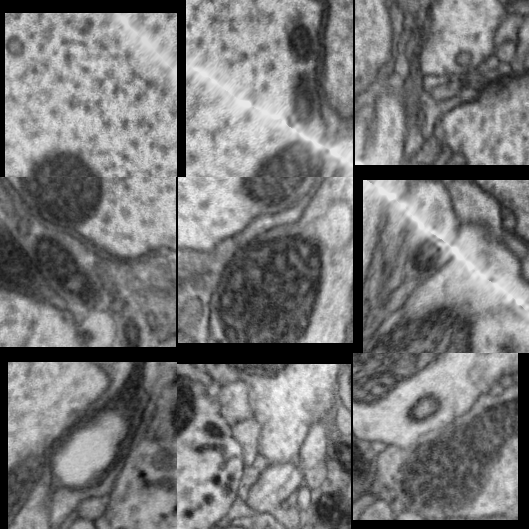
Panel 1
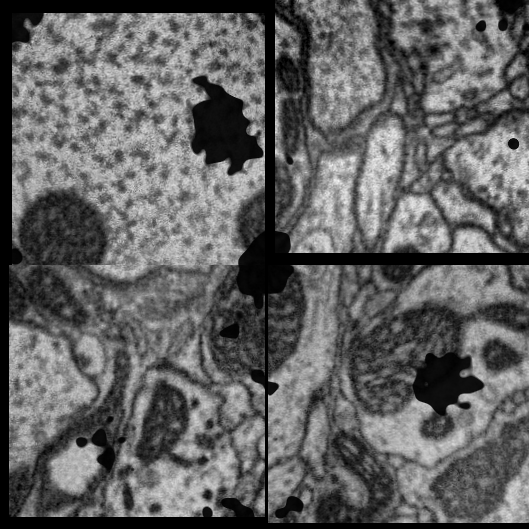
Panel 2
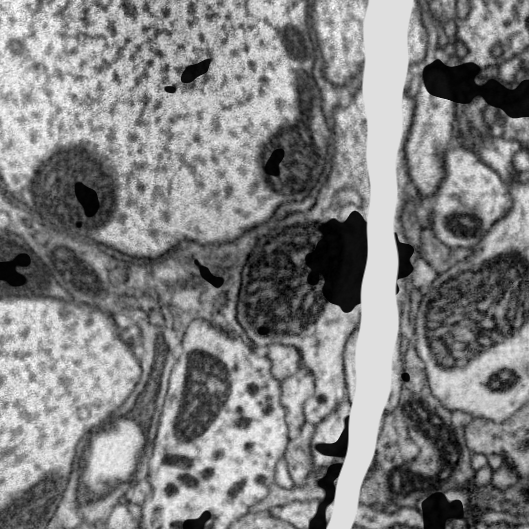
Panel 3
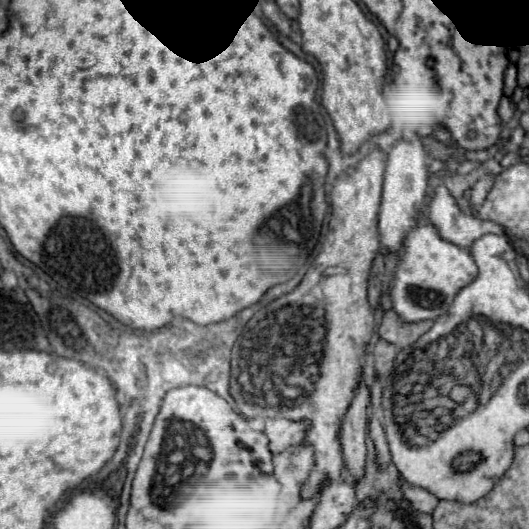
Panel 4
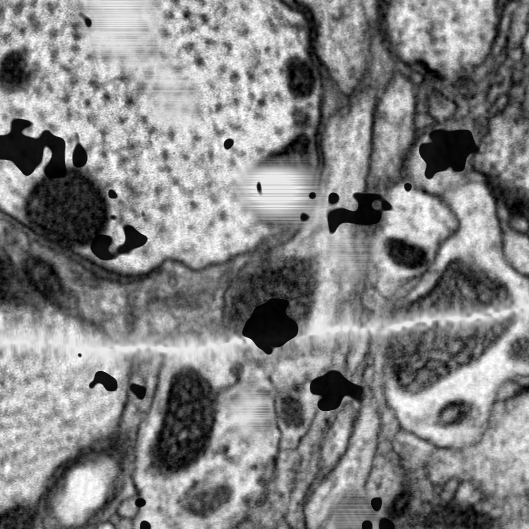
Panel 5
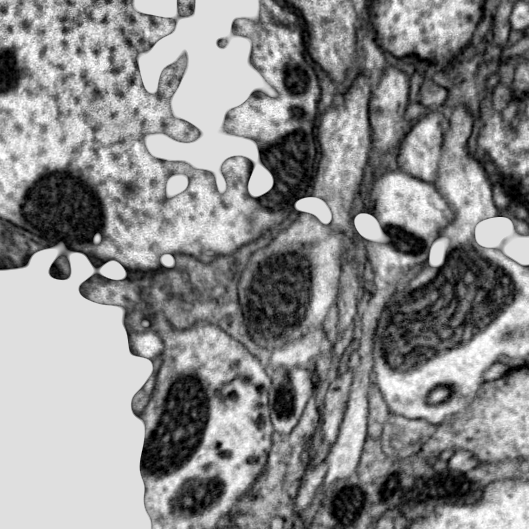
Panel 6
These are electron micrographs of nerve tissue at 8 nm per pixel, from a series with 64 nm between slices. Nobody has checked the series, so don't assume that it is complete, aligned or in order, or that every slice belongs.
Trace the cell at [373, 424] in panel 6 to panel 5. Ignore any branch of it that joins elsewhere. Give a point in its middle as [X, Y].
[391, 425]

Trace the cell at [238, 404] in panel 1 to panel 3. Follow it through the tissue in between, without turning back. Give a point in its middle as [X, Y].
[284, 361]

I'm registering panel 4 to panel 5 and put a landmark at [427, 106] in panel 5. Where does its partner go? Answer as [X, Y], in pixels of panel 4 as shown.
[438, 158]

